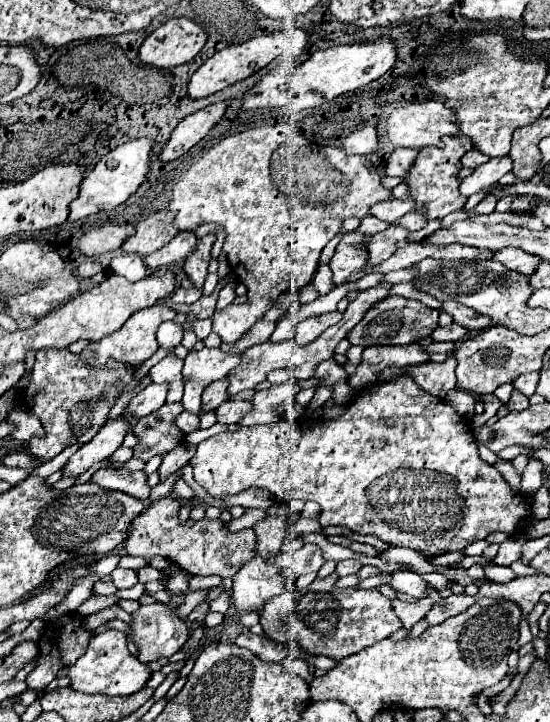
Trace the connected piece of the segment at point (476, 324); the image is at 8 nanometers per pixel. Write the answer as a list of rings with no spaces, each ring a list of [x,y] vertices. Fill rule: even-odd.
[[[443,301],[439,311],[449,313],[457,323],[471,327],[471,329],[477,329],[477,331],[481,331],[481,327],[489,327],[489,319],[485,319],[483,315],[477,315],[473,309],[465,307],[461,303],[455,303],[455,301]]]

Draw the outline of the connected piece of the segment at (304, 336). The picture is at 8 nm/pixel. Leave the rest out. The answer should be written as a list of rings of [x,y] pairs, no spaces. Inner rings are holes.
[[[339,311],[309,317],[309,319],[305,319],[305,321],[301,321],[301,323],[297,325],[295,341],[297,341],[299,345],[307,345],[307,343],[311,343],[313,339],[317,339],[317,337],[321,335],[321,331],[325,331],[327,327],[331,327],[331,325],[337,323],[339,319],[341,319],[341,313],[339,313]]]

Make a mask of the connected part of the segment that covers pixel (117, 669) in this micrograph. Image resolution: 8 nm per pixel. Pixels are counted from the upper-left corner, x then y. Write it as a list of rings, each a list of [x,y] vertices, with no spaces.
[[[107,629],[107,631],[97,633],[91,639],[85,655],[81,655],[81,659],[77,659],[77,663],[73,667],[69,667],[67,675],[71,679],[71,687],[75,687],[77,691],[103,693],[103,695],[115,697],[115,695],[131,695],[131,693],[137,693],[139,689],[143,689],[151,671],[149,671],[149,667],[139,663],[139,659],[135,655],[129,653],[125,633],[121,633],[117,629]]]

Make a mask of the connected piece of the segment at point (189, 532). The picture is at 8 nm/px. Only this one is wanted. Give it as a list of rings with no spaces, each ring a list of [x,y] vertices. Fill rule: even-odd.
[[[163,497],[153,501],[143,515],[133,521],[133,527],[125,541],[127,555],[141,555],[151,559],[153,555],[163,555],[175,561],[183,571],[191,575],[219,575],[219,577],[233,577],[241,565],[249,563],[255,557],[257,535],[253,529],[243,529],[239,533],[231,533],[225,529],[223,521],[209,521],[201,519],[193,523],[191,519],[181,525],[177,521],[181,503],[173,497]]]

